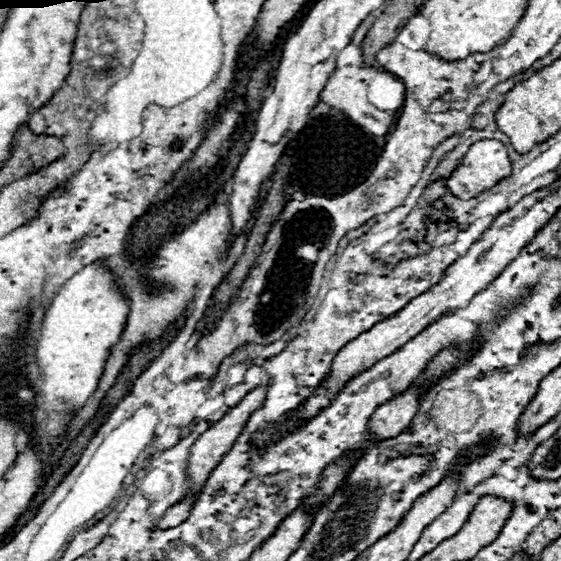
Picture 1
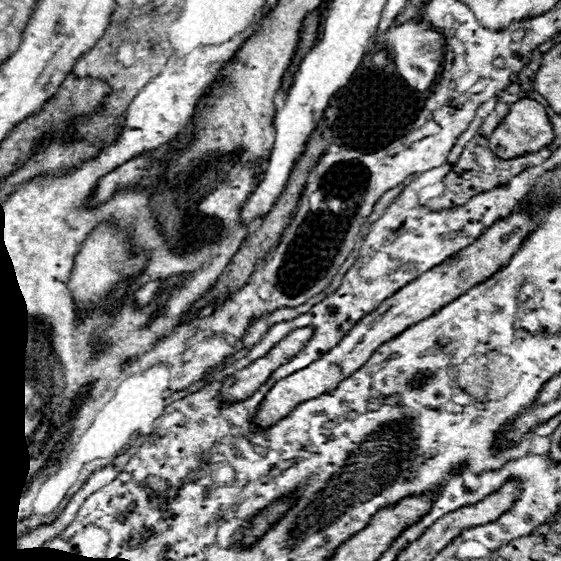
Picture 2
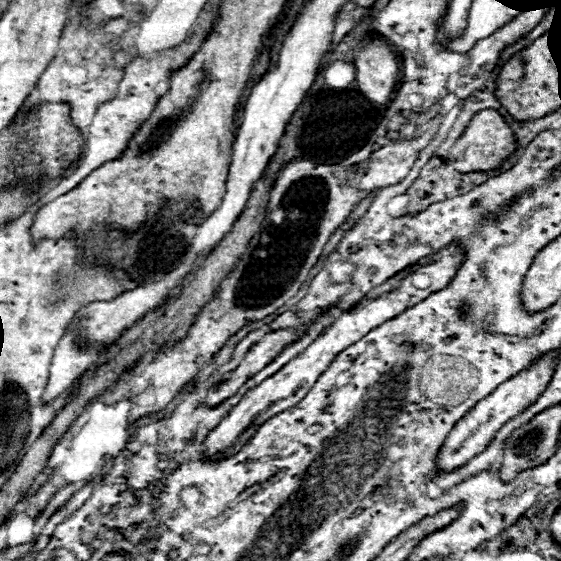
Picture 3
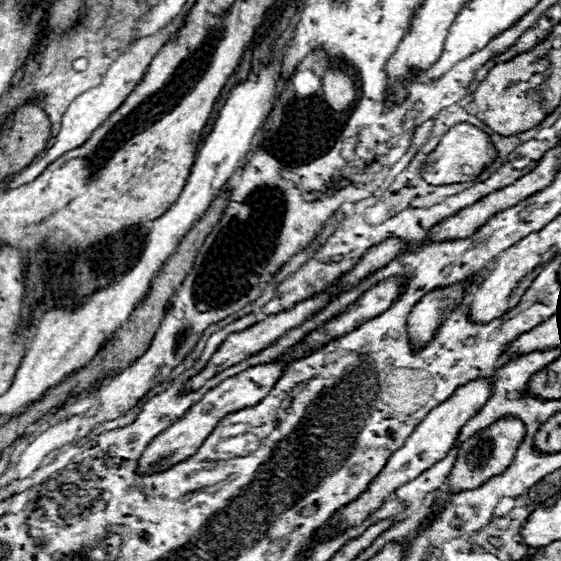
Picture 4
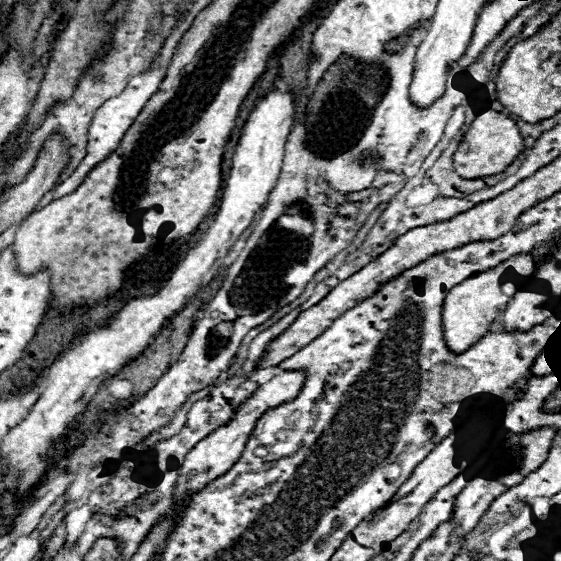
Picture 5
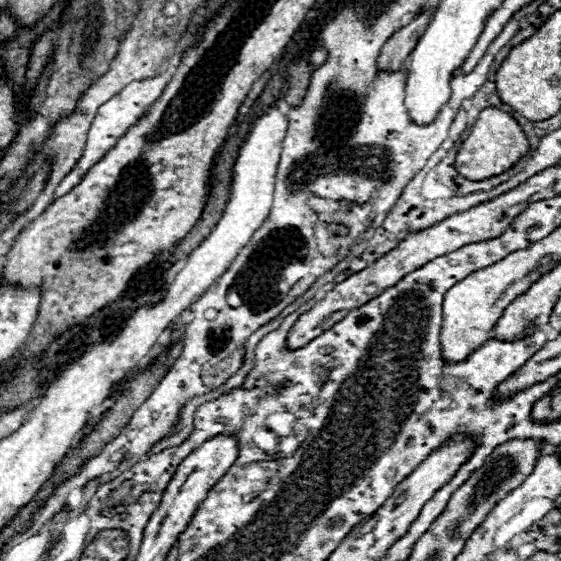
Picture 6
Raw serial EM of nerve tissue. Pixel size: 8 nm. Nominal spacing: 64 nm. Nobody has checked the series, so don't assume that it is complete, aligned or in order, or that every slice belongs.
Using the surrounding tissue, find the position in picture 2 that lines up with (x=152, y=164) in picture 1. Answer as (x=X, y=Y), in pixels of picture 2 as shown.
(x=196, y=102)

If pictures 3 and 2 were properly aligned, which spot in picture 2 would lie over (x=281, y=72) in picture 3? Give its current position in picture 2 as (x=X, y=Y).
(x=326, y=56)

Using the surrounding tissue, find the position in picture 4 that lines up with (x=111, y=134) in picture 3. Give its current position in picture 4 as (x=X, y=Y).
(x=83, y=123)

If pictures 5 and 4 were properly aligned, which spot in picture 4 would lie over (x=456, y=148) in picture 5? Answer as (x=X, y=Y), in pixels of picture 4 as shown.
(x=427, y=160)

